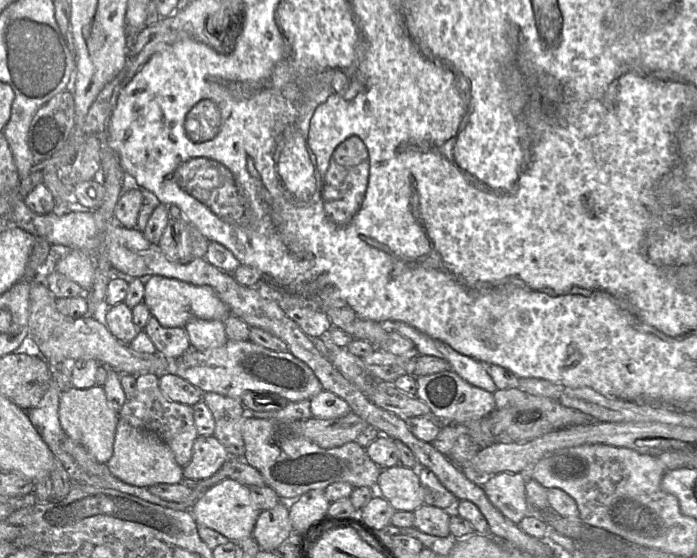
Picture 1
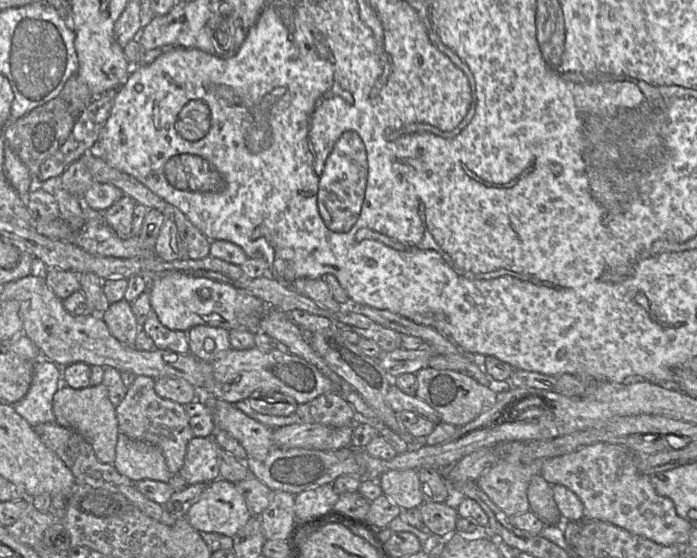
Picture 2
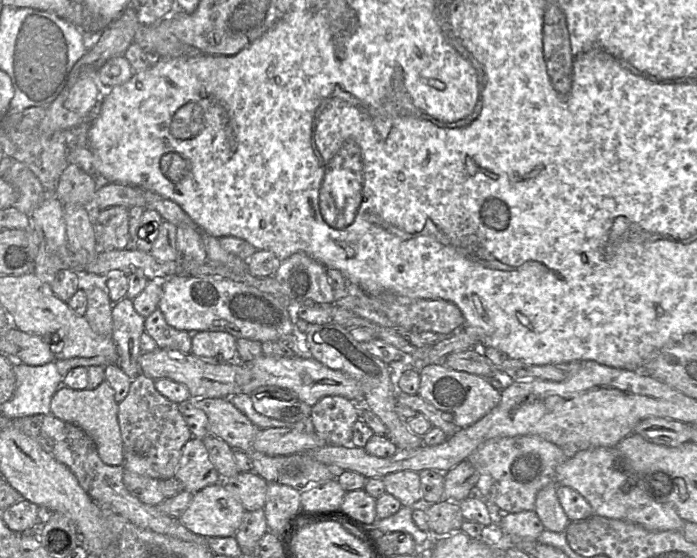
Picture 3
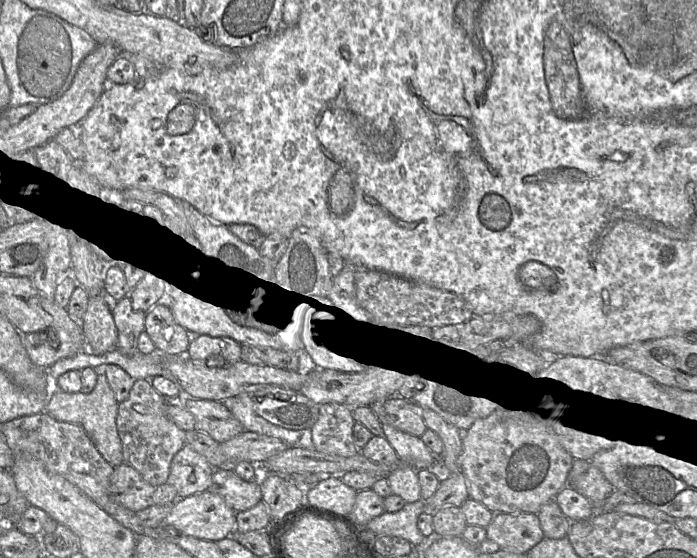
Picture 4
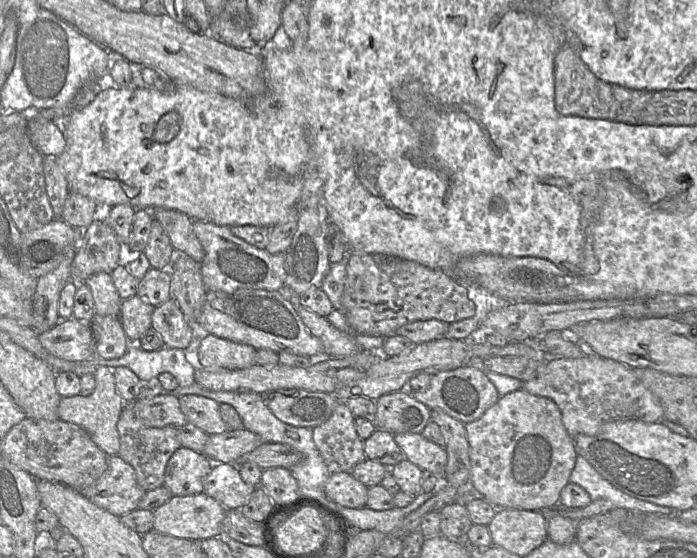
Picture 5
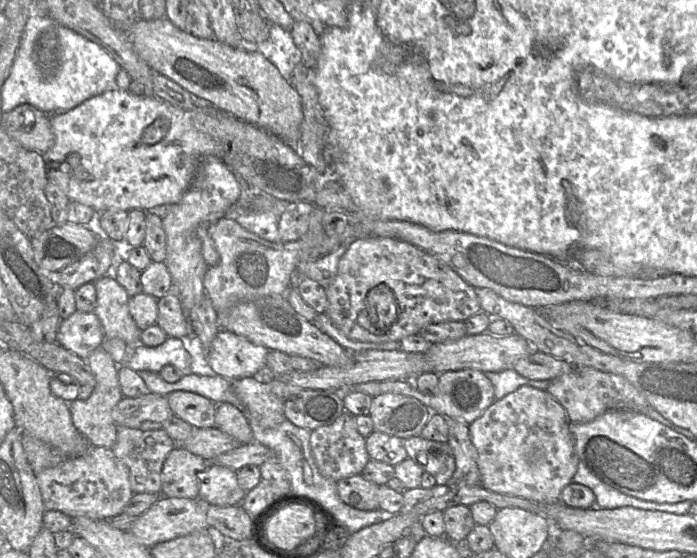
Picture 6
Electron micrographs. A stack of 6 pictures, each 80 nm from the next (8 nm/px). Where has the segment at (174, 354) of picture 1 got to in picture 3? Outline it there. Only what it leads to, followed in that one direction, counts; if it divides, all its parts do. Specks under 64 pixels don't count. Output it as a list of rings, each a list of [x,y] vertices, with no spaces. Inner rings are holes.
[[[158,308],[145,319],[144,328],[145,332],[155,340],[159,349],[191,354],[192,337],[190,333],[171,327]]]

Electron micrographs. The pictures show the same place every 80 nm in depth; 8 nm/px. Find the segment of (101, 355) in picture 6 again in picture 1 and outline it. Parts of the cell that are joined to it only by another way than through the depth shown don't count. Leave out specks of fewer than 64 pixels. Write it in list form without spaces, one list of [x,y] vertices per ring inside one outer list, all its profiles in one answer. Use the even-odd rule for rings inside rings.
[[[103,386],[86,389],[69,387],[63,391],[59,400],[59,421],[65,435],[82,444],[101,464],[107,464],[113,455],[118,413],[107,401]]]

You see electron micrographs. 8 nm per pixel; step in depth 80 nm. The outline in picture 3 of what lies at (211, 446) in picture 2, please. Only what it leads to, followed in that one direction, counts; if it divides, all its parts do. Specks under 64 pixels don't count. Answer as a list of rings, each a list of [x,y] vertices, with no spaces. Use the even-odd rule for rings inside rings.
[[[192,437],[184,445],[174,477],[183,484],[184,490],[191,493],[219,482],[221,477],[210,460],[202,438]]]

